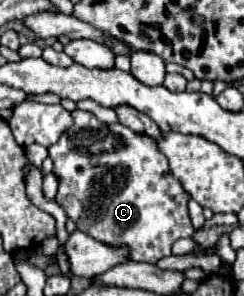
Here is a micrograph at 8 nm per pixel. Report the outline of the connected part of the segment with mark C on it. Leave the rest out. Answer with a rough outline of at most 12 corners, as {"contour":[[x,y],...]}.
{"contour":[[75,110],[49,146],[77,230],[155,264],[193,236],[155,140]]}

